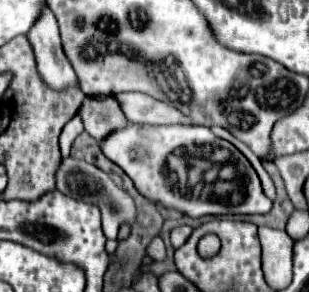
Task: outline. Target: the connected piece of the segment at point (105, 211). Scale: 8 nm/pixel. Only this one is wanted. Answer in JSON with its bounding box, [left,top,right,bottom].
[56,156,136,240]

